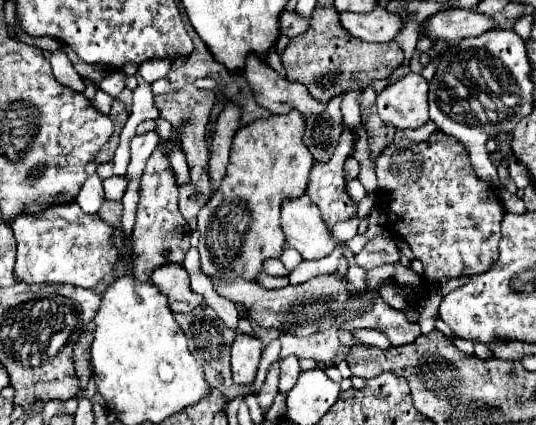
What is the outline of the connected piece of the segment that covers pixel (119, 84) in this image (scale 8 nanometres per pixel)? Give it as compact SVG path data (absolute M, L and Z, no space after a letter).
M116 70L116 72L112 72L108 78L104 78L102 82L100 82L100 88L104 90L104 92L108 92L110 96L118 96L118 92L122 92L122 88L124 88L124 72L122 70Z

